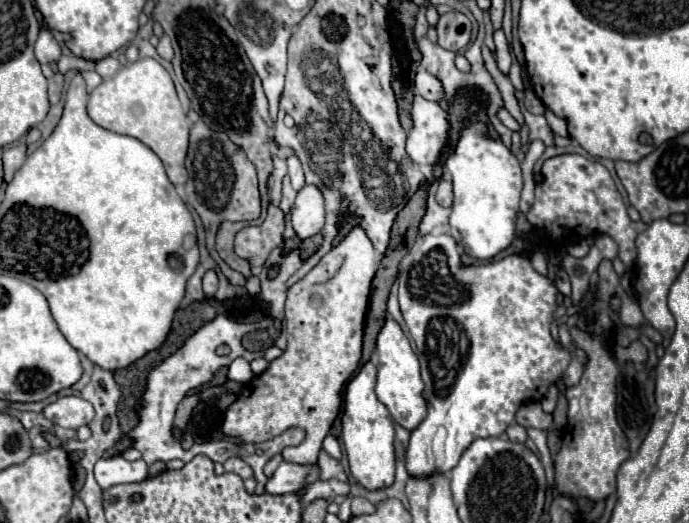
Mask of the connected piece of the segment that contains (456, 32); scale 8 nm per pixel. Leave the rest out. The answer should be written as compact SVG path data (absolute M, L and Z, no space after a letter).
M451 10L439 18L437 36L439 36L437 44L441 48L461 52L471 40L471 20L465 14Z

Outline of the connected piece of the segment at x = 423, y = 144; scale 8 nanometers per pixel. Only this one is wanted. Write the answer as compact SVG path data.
M415 94L411 116L413 128L407 136L407 154L413 162L433 168L439 162L443 148L449 146L449 114L441 110L437 102L429 102L421 94Z

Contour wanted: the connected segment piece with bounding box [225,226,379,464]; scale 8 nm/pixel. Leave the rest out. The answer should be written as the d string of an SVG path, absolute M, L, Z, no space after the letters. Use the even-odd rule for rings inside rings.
M361 226L353 228L345 240L341 240L329 254L321 258L321 262L299 282L295 282L287 290L287 302L285 302L285 320L287 320L287 348L279 358L275 358L269 368L251 378L247 384L243 384L243 390L239 398L227 408L225 420L233 420L233 426L237 430L243 430L243 416L245 416L245 436L253 436L253 420L259 422L259 436L253 436L253 442L265 442L287 428L283 426L297 426L307 432L305 440L301 446L289 448L283 452L283 458L287 462L295 464L317 464L321 446L325 436L329 434L333 420L341 413L343 402L343 388L351 374L357 370L361 360L361 338L363 338L363 320L365 320L365 310L367 310L367 298L371 292L371 280L379 268L379 256L367 238L365 230ZM267 414L273 418L273 428L283 428L283 430L273 430L269 428L267 434Z

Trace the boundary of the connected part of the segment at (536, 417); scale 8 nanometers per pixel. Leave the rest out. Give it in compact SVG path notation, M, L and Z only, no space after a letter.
M531 402L531 404L523 404L521 408L519 408L519 412L517 412L517 424L521 424L521 426L525 426L525 428L543 428L543 430L547 430L551 424L553 424L553 416L549 416L549 414L545 414L543 410L541 410L541 406L539 406L539 402Z

